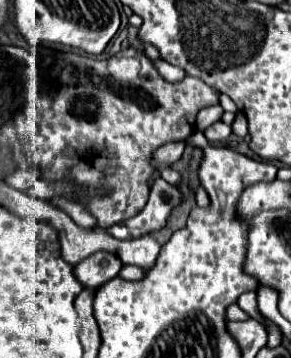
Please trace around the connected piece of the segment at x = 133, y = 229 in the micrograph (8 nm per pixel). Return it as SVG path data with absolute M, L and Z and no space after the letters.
M157 178L151 186L151 194L147 200L147 206L133 218L113 224L109 228L109 234L113 234L119 240L133 240L145 234L151 234L155 230L161 230L167 226L167 220L183 202L183 192L171 184L167 184L163 178Z

